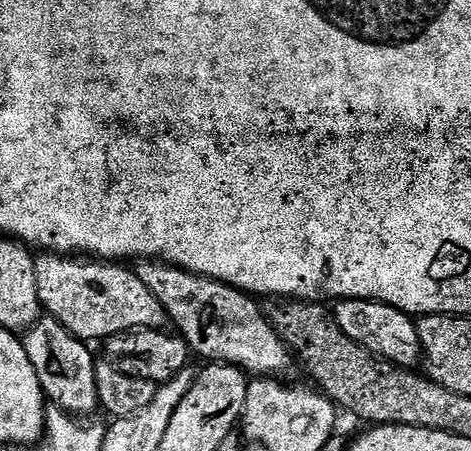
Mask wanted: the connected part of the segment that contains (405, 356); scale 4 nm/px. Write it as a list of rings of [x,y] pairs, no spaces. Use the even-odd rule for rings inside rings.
[[[344,299],[335,302],[332,310],[342,332],[378,358],[407,369],[413,368],[414,362],[422,359],[418,324],[400,309],[390,307],[387,303],[376,303],[372,299]]]

